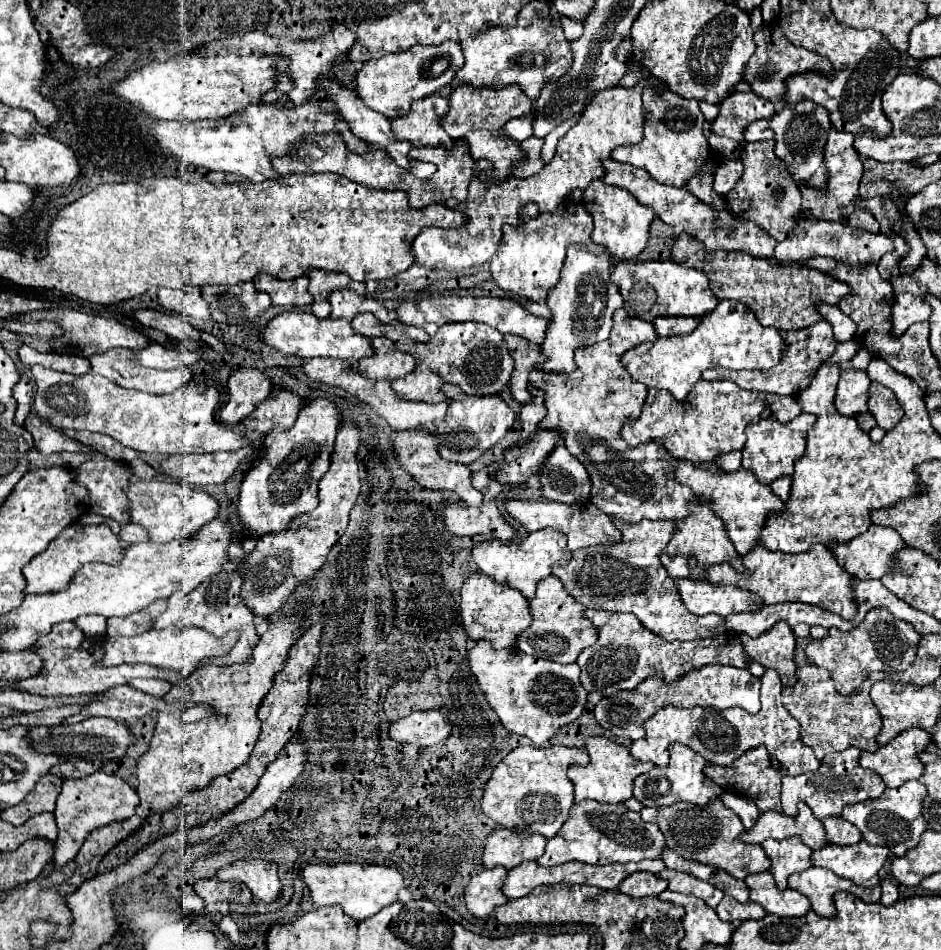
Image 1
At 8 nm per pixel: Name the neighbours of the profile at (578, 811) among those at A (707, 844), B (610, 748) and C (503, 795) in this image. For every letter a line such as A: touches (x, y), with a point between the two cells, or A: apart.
A: touches (656, 825)
B: touches (598, 801)
C: touches (563, 822)

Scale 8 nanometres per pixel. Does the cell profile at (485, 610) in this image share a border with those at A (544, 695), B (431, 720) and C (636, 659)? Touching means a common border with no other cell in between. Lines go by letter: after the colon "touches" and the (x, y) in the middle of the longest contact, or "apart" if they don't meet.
A: touches (493, 646)
B: apart
C: apart

